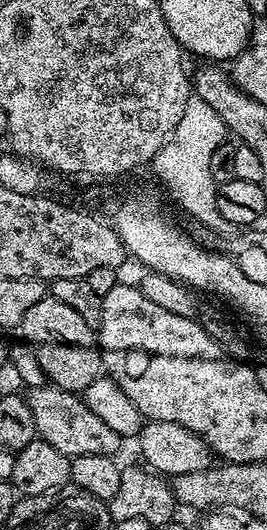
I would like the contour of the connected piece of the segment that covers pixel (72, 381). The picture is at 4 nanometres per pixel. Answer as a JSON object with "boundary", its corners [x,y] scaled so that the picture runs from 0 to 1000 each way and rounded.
{"boundary":[[[172,558],[82,596],[67,617],[90,628],[86,643],[135,666],[142,687],[157,687],[169,715],[191,726],[307,740],[356,713],[382,706],[382,662],[363,625],[345,623],[292,589],[225,566]]]}

